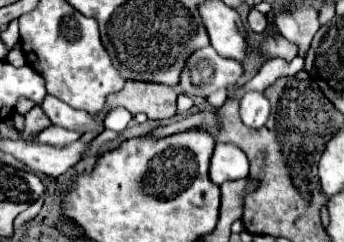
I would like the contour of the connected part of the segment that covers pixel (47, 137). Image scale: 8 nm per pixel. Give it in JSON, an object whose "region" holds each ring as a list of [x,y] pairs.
{"region":[[[52,125],[50,129],[46,129],[46,131],[42,131],[36,139],[30,139],[30,141],[38,141],[38,143],[48,143],[48,145],[68,145],[68,143],[72,143],[72,141],[76,141],[76,139],[80,139],[84,133],[80,133],[80,131],[70,131],[70,129],[60,129],[60,127],[56,127],[56,125]]]}

